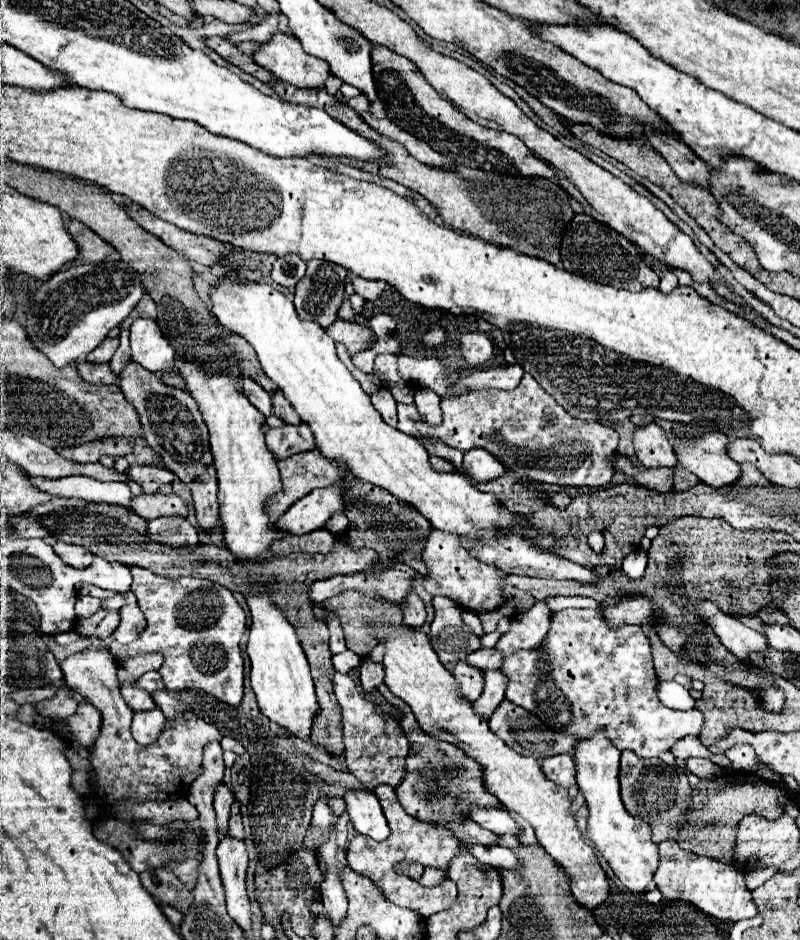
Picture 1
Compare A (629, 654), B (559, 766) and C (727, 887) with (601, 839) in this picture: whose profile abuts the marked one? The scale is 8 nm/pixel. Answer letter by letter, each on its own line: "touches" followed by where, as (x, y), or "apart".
A: touches (605, 734)
B: touches (574, 767)
C: touches (658, 861)

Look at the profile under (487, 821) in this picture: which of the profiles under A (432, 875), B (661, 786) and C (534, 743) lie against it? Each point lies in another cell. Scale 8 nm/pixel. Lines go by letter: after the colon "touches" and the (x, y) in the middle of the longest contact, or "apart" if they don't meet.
A: apart
B: apart
C: apart

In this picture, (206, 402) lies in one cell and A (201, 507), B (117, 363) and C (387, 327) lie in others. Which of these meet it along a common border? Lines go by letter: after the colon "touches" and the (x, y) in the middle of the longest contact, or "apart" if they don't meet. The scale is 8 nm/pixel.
A: touches (211, 451)
B: apart
C: apart

